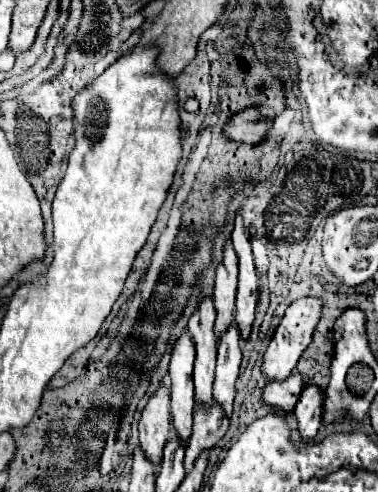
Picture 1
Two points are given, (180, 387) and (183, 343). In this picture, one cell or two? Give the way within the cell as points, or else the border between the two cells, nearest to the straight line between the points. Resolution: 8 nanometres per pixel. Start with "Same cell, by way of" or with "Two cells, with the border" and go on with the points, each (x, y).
Same cell, by way of (180, 365)

